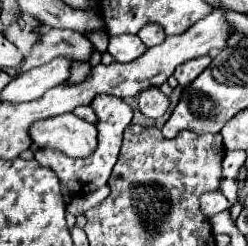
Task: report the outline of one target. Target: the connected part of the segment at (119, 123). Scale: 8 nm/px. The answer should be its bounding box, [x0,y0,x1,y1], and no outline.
[35,94,133,196]

